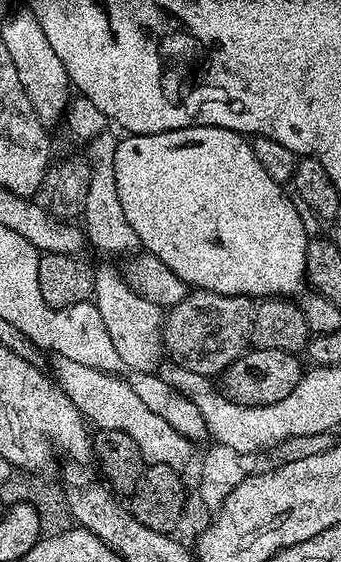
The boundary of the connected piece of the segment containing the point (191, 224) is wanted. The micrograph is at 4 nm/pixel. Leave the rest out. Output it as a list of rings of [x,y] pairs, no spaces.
[[[196,124],[193,128],[181,128],[180,130],[172,130],[171,132],[161,132],[160,134],[148,134],[147,136],[127,135],[126,140],[119,139],[114,149],[114,173],[116,174],[116,191],[120,193],[120,206],[124,206],[124,218],[128,218],[128,222],[132,226],[132,230],[138,235],[138,243],[145,251],[152,253],[156,258],[160,258],[160,262],[164,262],[164,266],[168,266],[168,270],[172,270],[172,274],[176,274],[176,278],[180,278],[191,289],[201,290],[204,292],[215,292],[216,294],[224,294],[225,296],[248,296],[251,298],[267,298],[267,297],[287,297],[298,298],[302,292],[302,280],[307,279],[306,274],[306,246],[308,237],[304,230],[304,223],[300,220],[296,206],[290,196],[282,196],[284,192],[283,185],[277,184],[270,175],[264,170],[264,166],[260,166],[260,162],[256,159],[256,154],[252,150],[250,140],[243,133],[233,132],[227,128],[213,128],[212,126],[204,126]]]

